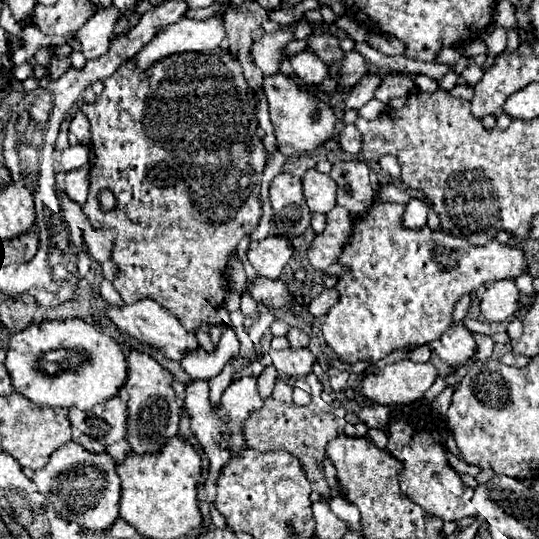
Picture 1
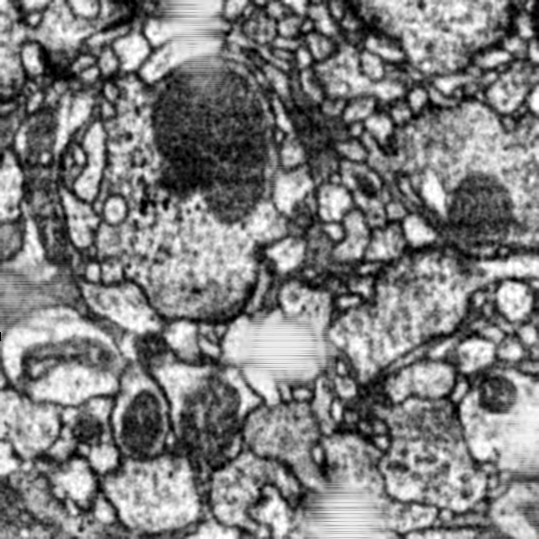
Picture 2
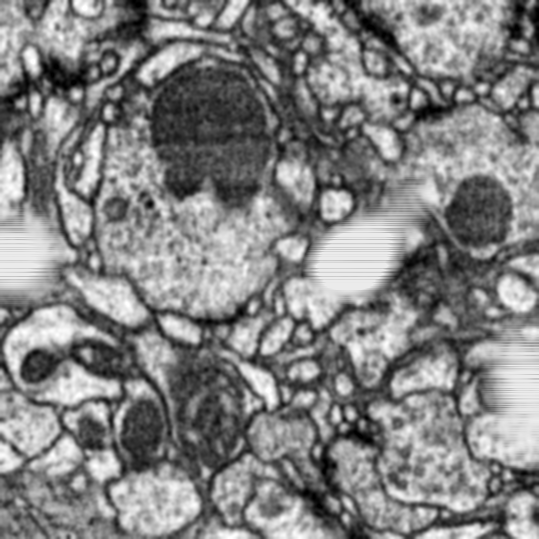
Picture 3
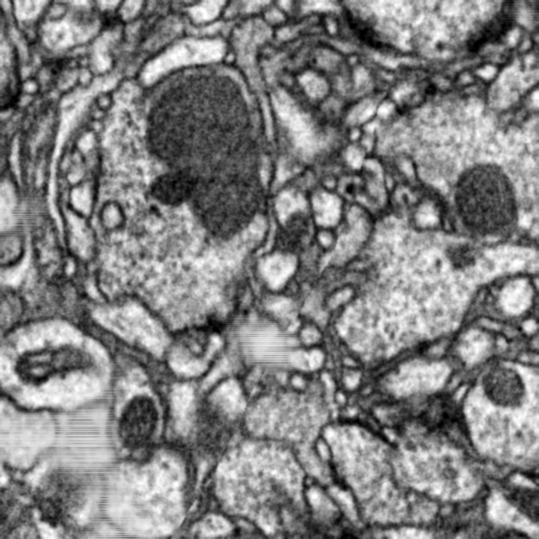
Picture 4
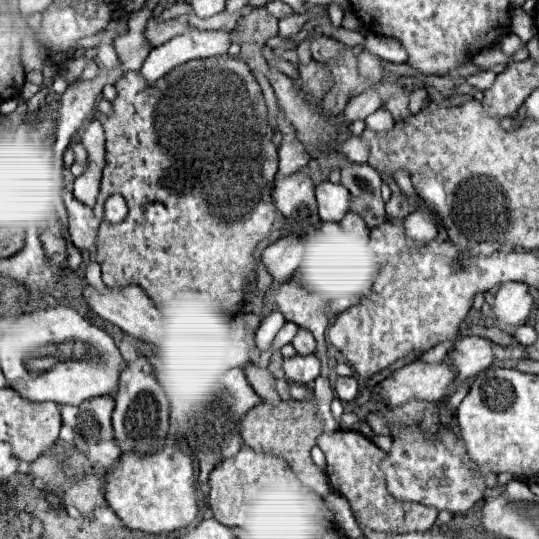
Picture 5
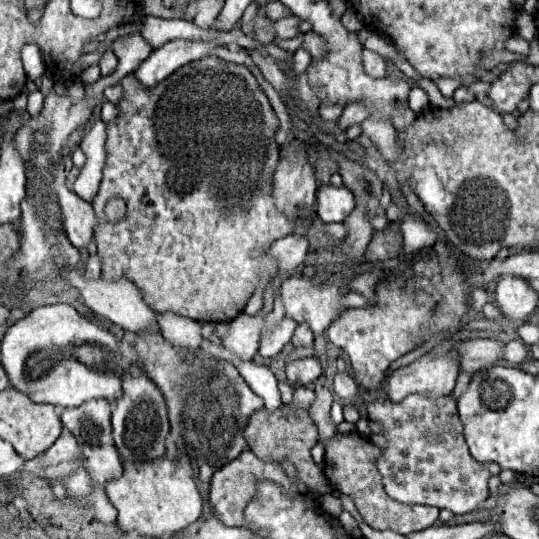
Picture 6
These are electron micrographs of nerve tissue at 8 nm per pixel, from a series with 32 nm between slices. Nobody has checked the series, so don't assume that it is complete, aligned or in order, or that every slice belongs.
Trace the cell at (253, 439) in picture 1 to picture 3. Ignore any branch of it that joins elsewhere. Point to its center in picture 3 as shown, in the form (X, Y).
(272, 439)

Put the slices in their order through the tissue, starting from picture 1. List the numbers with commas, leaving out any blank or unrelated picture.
1, 4, 5, 2, 6, 3

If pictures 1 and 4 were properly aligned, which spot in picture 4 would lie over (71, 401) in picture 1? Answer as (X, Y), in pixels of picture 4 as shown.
(57, 403)

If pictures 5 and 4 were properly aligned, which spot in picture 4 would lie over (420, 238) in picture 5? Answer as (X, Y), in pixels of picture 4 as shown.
(424, 229)

